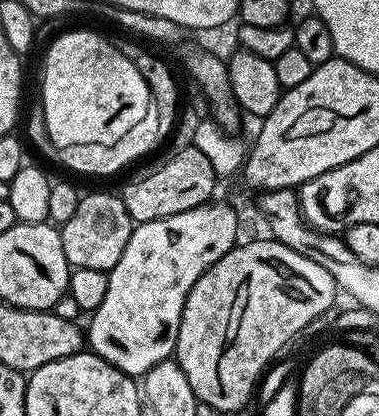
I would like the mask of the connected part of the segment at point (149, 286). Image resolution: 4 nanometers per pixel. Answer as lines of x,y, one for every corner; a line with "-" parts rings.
219,199
189,211
181,211
181,215
169,215
165,219
136,224
132,228
129,243
125,243
125,251
121,251
121,259
117,259
115,266
107,273
105,299
101,299
97,308
90,310
91,322
85,325
85,341
90,352
136,379
157,367
157,363
168,360
175,352
181,311
193,283
197,283
201,274
217,263
217,259
235,248
240,240
238,237
239,217
229,206
222,205

